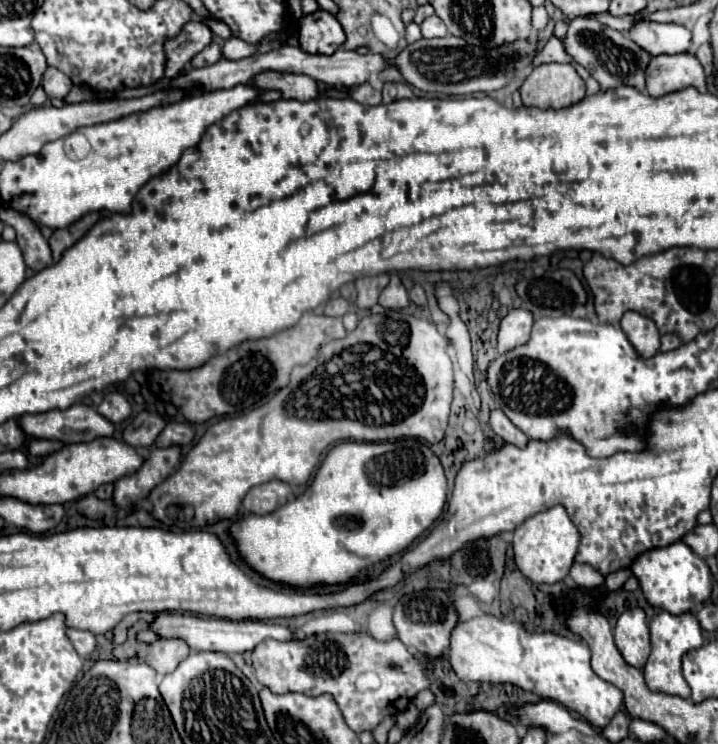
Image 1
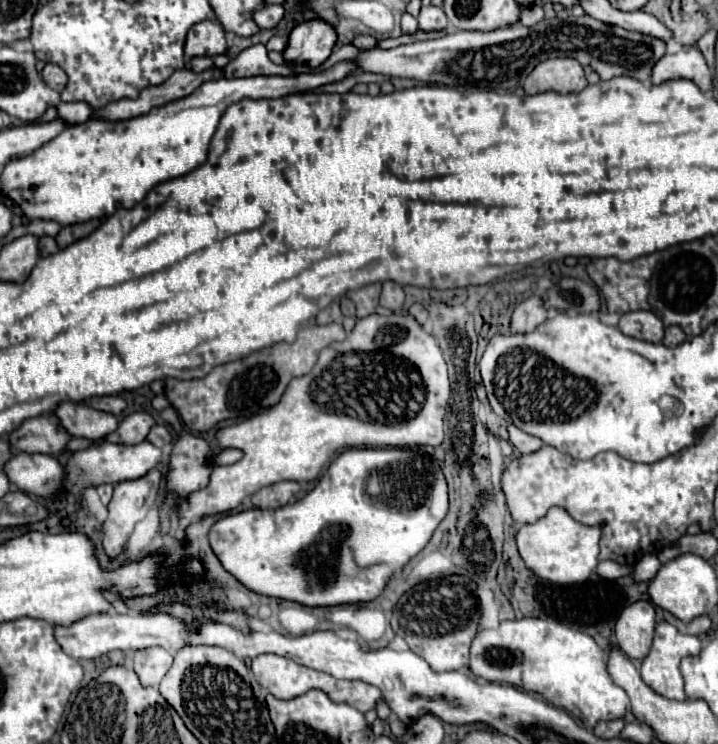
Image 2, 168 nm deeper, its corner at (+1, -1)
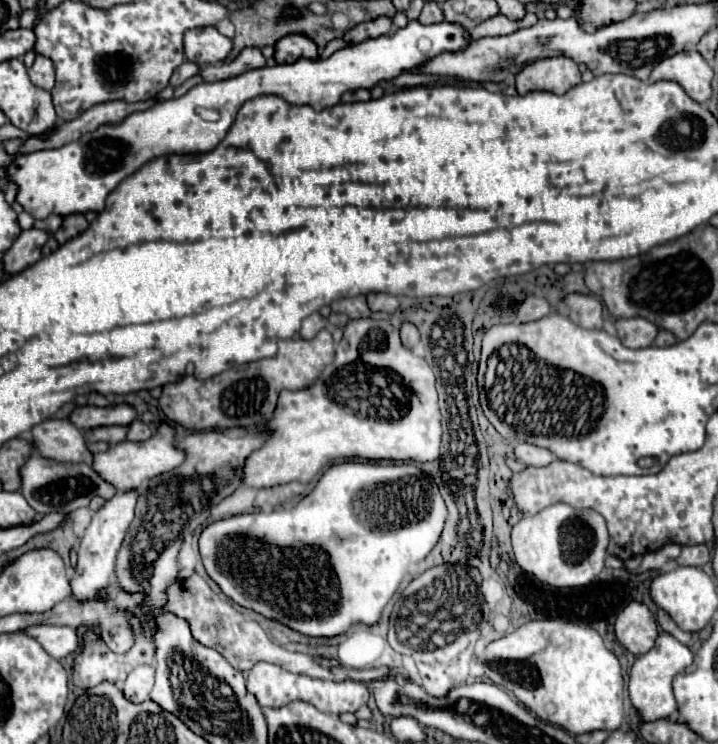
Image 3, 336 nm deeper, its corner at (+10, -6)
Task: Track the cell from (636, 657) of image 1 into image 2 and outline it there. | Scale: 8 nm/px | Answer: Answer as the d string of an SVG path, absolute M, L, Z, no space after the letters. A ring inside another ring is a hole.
M650 601L628 605L616 621L616 639L622 653L630 659L644 659L650 651L656 629L656 609Z

